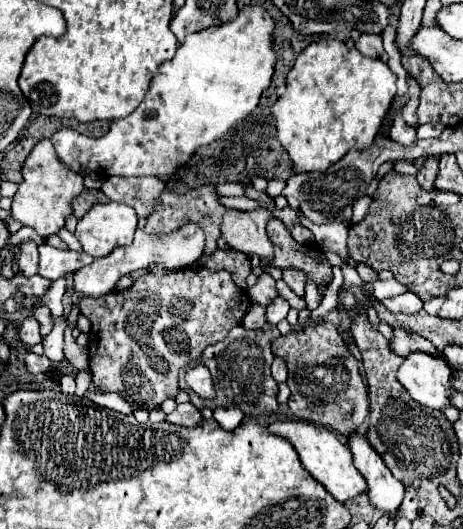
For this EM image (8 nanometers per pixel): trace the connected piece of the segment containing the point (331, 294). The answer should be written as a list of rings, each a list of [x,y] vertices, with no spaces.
[[[339,266],[333,267],[333,279],[327,288],[324,298],[319,307],[312,312],[312,320],[320,320],[328,312],[334,310],[338,303],[338,290],[344,281],[341,268]]]

